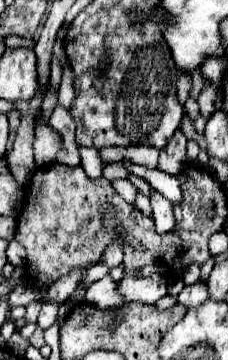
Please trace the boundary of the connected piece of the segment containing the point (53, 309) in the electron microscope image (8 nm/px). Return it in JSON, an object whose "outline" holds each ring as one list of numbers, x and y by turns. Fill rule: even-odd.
{"outline":[[44,302,42,310,40,310,40,316,38,316,38,326,42,330,48,330,54,324,56,314,58,314,58,304,56,302]]}

